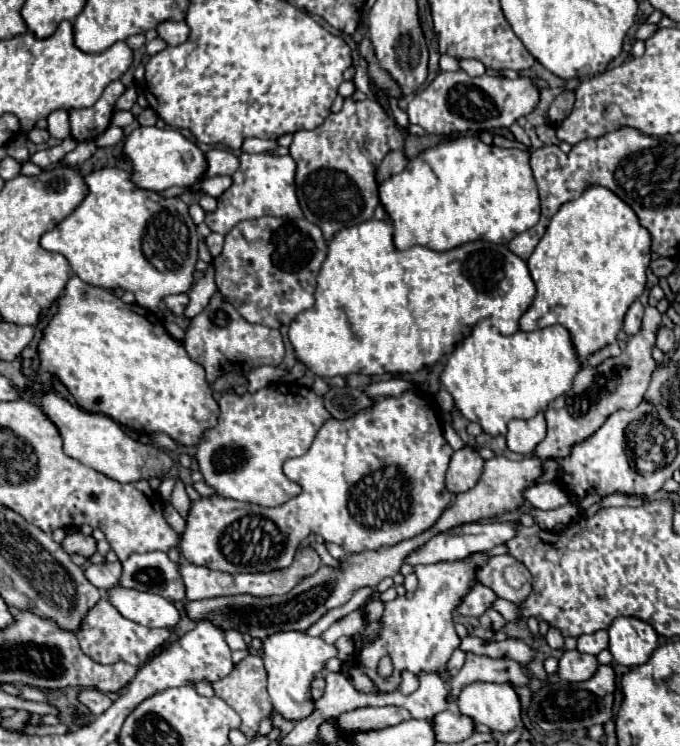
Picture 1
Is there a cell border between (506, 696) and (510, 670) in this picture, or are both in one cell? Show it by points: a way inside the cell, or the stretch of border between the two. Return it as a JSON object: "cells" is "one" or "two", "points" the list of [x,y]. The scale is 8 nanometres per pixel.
{"cells":"two","points":[[454,703],[463,691],[463,688],[473,682],[509,683],[514,686]]}

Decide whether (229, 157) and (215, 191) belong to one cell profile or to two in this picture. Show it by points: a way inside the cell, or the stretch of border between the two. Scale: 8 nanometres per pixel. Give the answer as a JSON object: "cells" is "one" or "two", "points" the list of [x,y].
{"cells":"two","points":[[201,180],[206,180],[207,178],[214,178],[215,176],[231,176]]}

